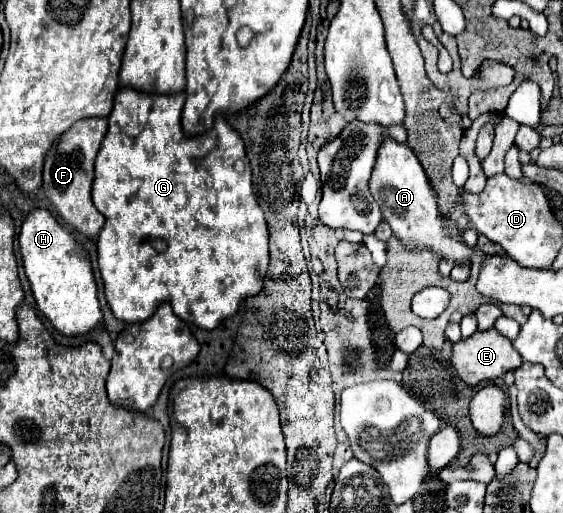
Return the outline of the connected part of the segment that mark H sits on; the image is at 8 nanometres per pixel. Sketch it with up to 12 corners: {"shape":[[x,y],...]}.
{"shape":[[35,208],[19,252],[39,310],[61,334],[103,316],[89,254]]}

